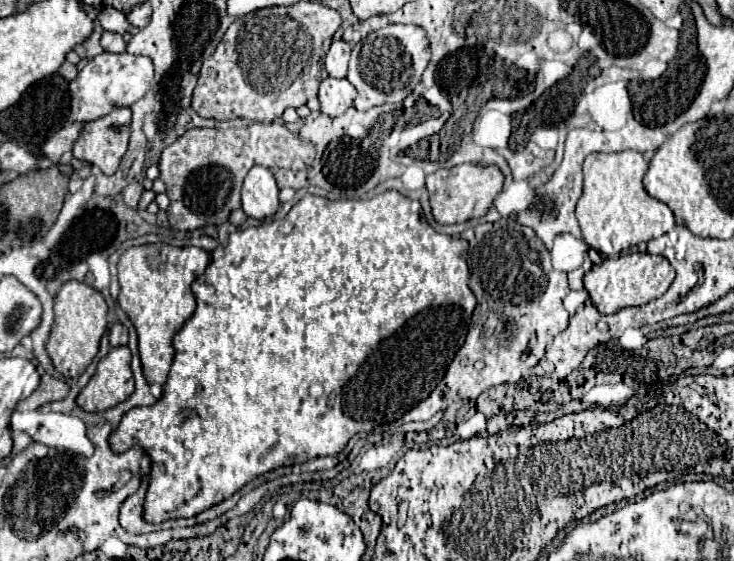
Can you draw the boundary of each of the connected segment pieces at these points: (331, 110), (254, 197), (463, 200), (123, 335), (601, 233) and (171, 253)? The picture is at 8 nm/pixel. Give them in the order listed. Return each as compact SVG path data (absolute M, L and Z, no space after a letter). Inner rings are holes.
M327 78L319 86L319 102L321 102L321 112L337 118L341 116L349 106L353 106L357 92L347 80L335 80Z
M253 166L245 176L243 190L241 190L243 212L257 220L271 218L279 208L277 194L279 194L279 188L275 184L271 170L263 166Z
M461 164L449 170L437 170L427 176L427 192L433 218L439 224L457 224L471 218L485 216L491 208L493 198L503 188L503 174L497 166L475 166L475 164Z
M113 324L111 326L111 330L109 330L109 342L111 342L111 346L125 346L127 338L129 338L129 334L127 334L127 330L121 324Z
M635 150L625 152L593 152L583 162L583 194L577 202L577 220L583 242L599 254L613 256L641 242L649 242L675 226L673 212L659 200L651 198L641 178L647 172L647 160Z
M163 242L143 244L125 250L119 258L119 306L133 322L139 338L139 358L149 384L163 384L173 360L171 340L195 310L191 282L205 272L209 252L197 246L169 246Z

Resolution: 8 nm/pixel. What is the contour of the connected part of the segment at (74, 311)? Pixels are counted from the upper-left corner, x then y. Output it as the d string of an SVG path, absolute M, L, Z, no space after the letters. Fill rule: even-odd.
M77 280L65 282L55 296L55 322L45 344L45 350L55 370L61 372L67 380L77 380L81 372L89 366L89 362L95 358L105 326L107 326L107 304L103 296L83 282Z

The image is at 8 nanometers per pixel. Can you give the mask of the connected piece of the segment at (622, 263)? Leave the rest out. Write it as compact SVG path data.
M621 254L617 258L605 258L599 266L593 266L585 274L585 290L591 302L601 314L613 314L627 306L645 306L647 302L663 296L675 278L675 270L663 256L653 254Z

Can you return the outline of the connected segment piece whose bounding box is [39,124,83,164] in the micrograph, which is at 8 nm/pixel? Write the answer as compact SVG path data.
M83 124L63 126L59 132L55 132L51 138L47 138L47 140L39 146L41 156L45 156L45 158L51 160L53 164L57 164L57 162L61 160L61 156L73 148L73 142L77 140L77 136L79 136L79 132L81 132L81 126L83 126Z

